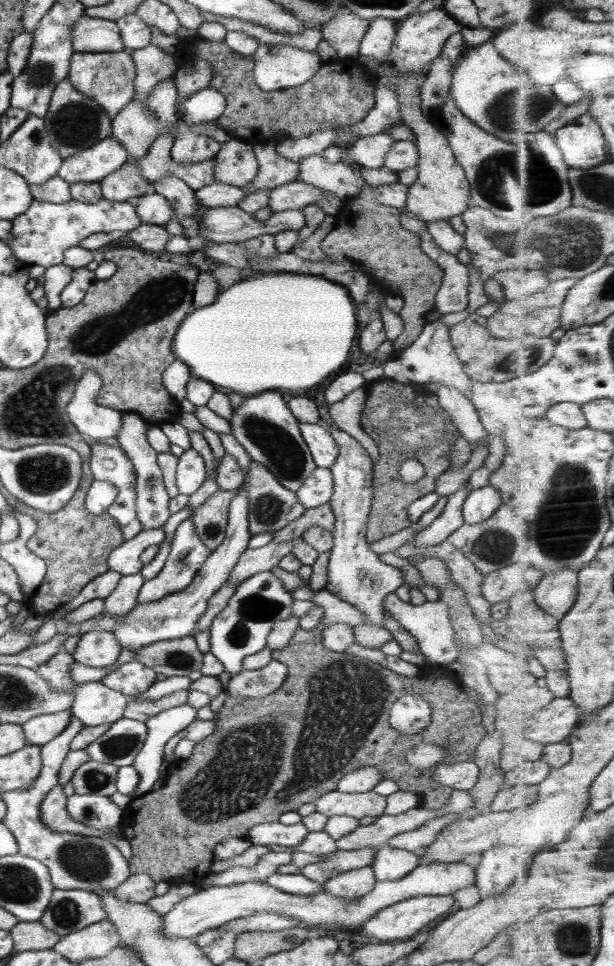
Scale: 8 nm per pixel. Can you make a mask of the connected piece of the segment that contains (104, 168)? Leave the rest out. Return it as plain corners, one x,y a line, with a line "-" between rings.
109,137
63,159
57,175
68,184
100,182
129,159
129,152
122,144

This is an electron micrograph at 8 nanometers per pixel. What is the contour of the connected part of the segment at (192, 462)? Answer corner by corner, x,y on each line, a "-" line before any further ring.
190,448
179,455
176,472
176,486
180,494
190,496
205,482
206,465
198,452

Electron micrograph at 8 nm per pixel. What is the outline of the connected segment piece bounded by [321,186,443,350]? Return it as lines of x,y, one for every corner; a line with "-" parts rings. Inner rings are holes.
364,186
360,194
346,198
340,212
346,221
336,222
334,228
327,234
321,242
321,248
326,255
346,256
360,265
366,265
369,268
370,279
378,278
385,280
380,282
382,288
386,288
386,295
399,296
403,300
403,307
400,309
398,316
404,322
404,331
394,343
394,350
406,349
412,345
416,338
422,333
424,325
428,322
426,315
435,310
435,296
443,281
443,270
438,266
426,253
421,249
419,236
406,230
399,221
401,211
393,206
383,205
375,197
375,187
-
418,278
428,278
428,286
418,286

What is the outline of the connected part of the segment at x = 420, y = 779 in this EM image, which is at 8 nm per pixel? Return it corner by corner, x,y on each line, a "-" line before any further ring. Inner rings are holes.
320,624
311,630
301,629
300,626
296,629
290,642
282,650
272,650
272,658
275,661
280,661
286,666
287,677
281,684
281,687
273,692
267,694
262,698
243,698
242,696
229,696
223,707
215,714
213,721
215,722
214,732
207,736
204,740
195,744
192,756
187,759
179,759
172,762
167,771
167,779
165,783
158,789
147,792
146,794
134,797
130,804
125,809
124,821
122,824
122,836
129,843
132,852
132,860
128,861
131,874
144,873
150,876
155,884
158,882
170,882
171,885
179,885
182,883
192,883
199,885
210,874
212,862
214,862
214,848
216,844
226,840
226,838
243,838
248,839
248,830
254,828
258,824
266,824
266,822
278,822
281,820
282,814
291,811
298,811
300,806
306,803
313,803
319,796
333,791
337,788
338,781
349,772
360,770
363,766
377,766
386,779
393,780
399,786
399,790
408,790
408,792
417,792
420,797
421,808
426,808
428,811
440,811
440,809
447,803
450,798
452,788
444,786
439,782
434,781
431,776
432,769
419,769
407,762
406,753
417,744
445,744
448,736
452,733
460,733
463,738
459,741
458,750
460,754
466,754
468,760
472,760
473,753
477,744
482,740
482,737
488,732
483,725
482,711
478,709
475,702
467,699
465,693
466,686
461,680
461,676
456,674
450,666
432,666
425,665
420,667
418,677
404,677
391,671
386,666
372,661
348,654
347,652
334,652
323,645
323,630
326,627
-
415,694
421,696
429,705
432,706
431,723
418,734
402,734
394,730
389,723
389,712
391,706
397,698
402,695
-
172,848
180,850
180,856
188,856
188,858
174,858
172,856

